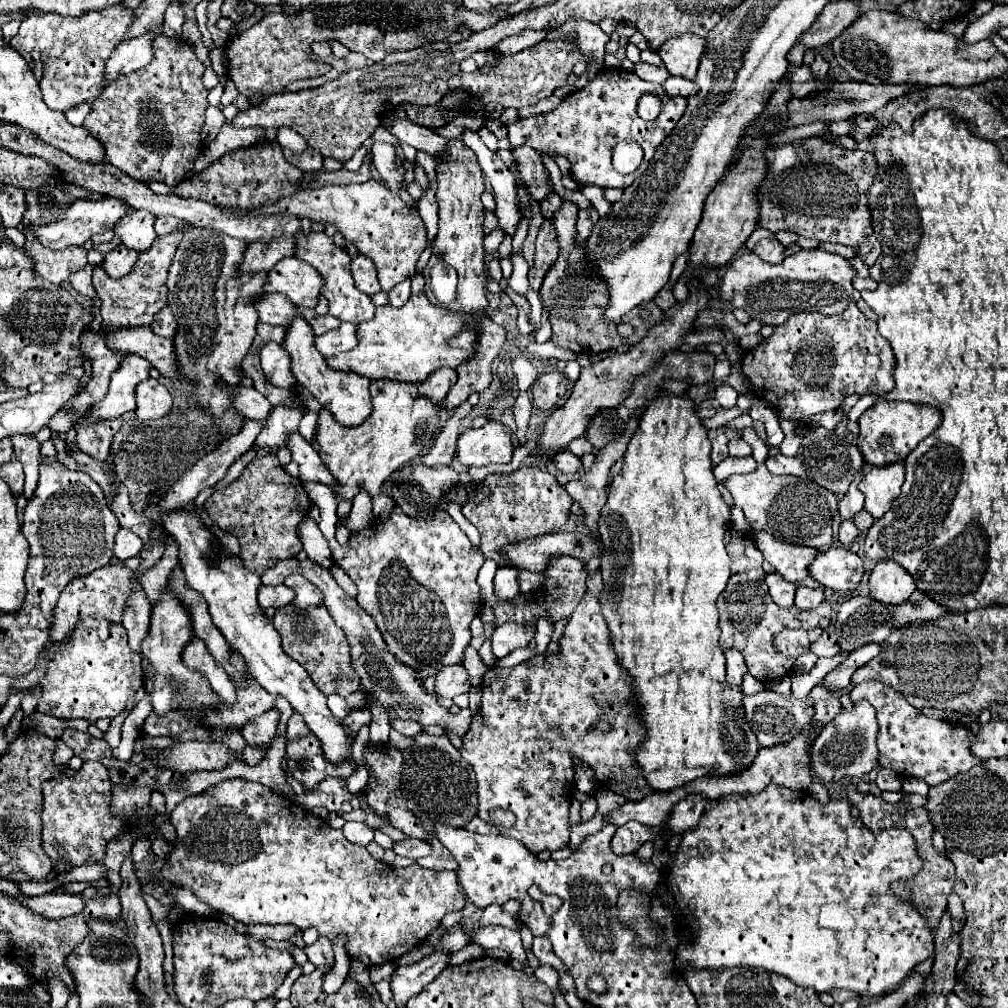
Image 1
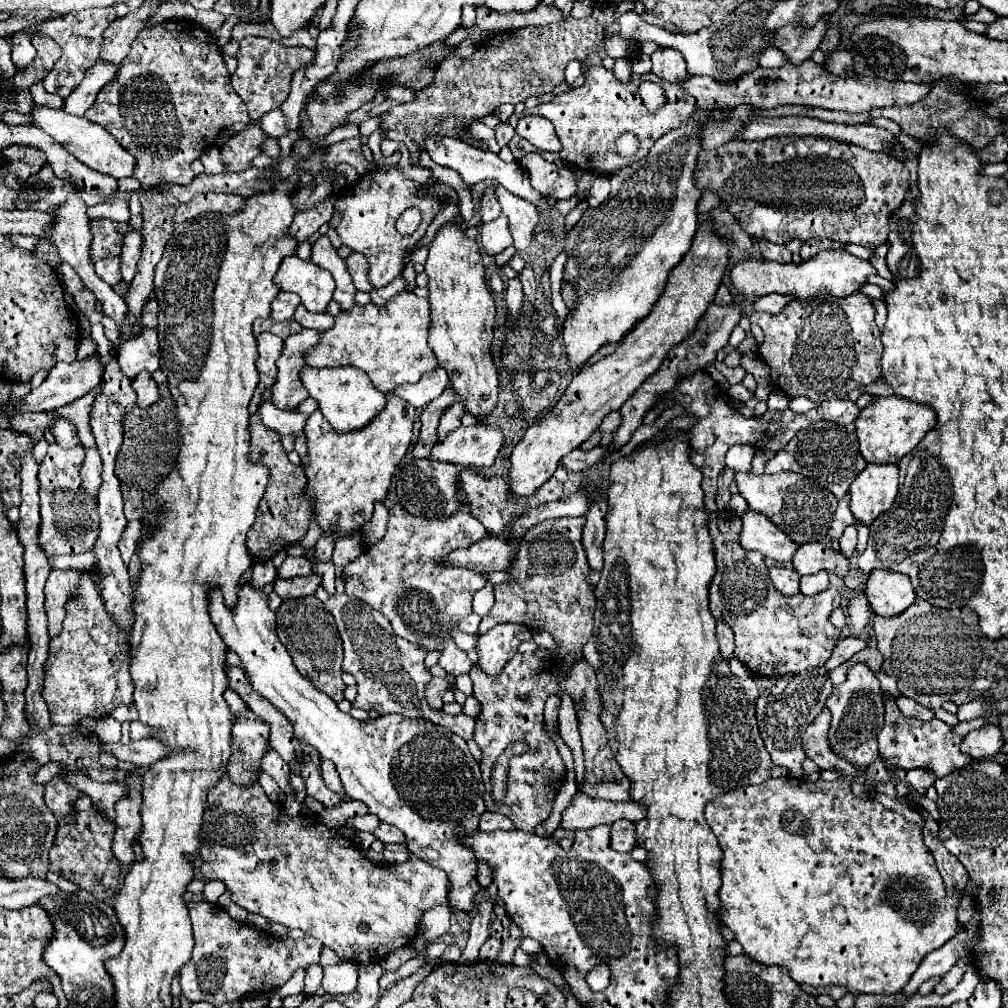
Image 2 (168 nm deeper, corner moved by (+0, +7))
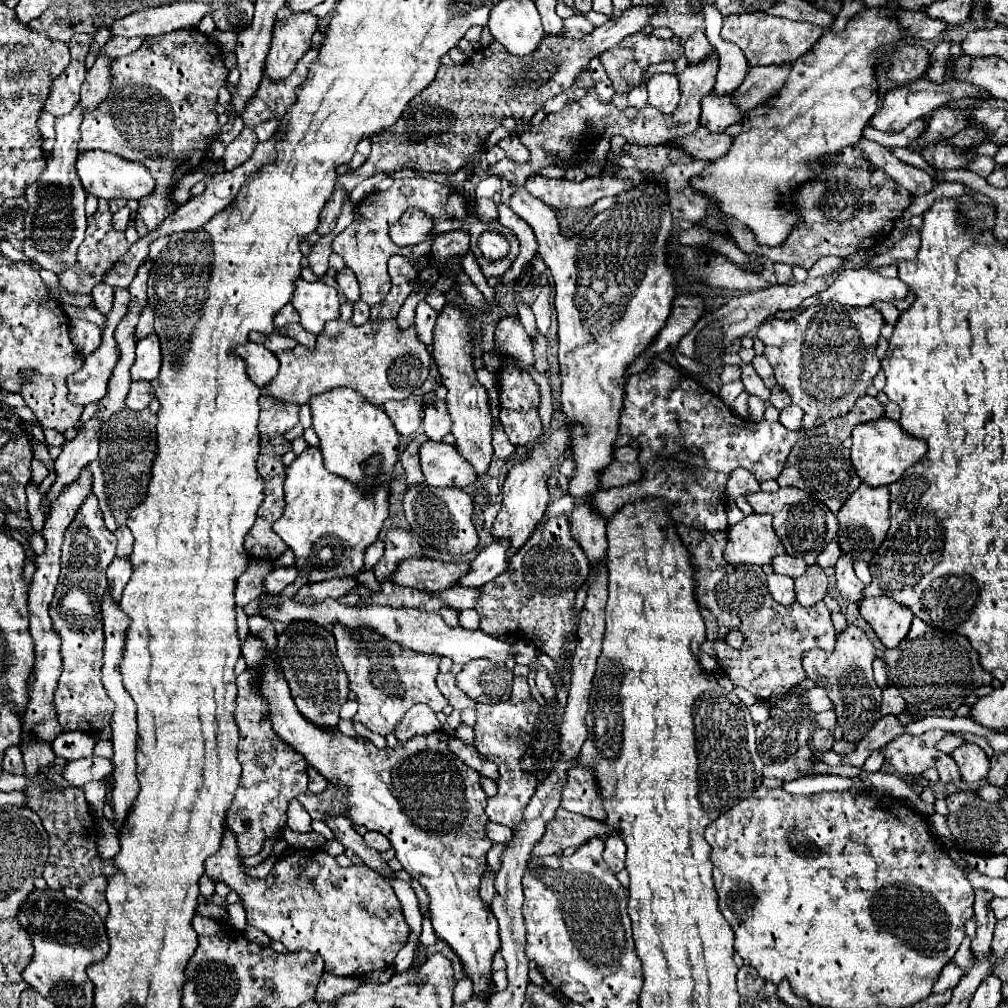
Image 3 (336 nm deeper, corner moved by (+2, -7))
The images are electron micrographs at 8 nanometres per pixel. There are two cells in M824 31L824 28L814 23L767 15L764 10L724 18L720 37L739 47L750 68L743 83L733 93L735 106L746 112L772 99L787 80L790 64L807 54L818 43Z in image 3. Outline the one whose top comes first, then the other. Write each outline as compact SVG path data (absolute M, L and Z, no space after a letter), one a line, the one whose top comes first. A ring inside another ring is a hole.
M764 10L743 12L740 15L729 15L724 18L720 31L724 41L728 41L739 47L746 57L749 68L768 65L790 65L803 54L807 54L825 29L805 21L793 21L784 17L765 14Z
M790 65L750 67L745 80L733 93L735 106L744 112L766 103L779 93L790 72Z

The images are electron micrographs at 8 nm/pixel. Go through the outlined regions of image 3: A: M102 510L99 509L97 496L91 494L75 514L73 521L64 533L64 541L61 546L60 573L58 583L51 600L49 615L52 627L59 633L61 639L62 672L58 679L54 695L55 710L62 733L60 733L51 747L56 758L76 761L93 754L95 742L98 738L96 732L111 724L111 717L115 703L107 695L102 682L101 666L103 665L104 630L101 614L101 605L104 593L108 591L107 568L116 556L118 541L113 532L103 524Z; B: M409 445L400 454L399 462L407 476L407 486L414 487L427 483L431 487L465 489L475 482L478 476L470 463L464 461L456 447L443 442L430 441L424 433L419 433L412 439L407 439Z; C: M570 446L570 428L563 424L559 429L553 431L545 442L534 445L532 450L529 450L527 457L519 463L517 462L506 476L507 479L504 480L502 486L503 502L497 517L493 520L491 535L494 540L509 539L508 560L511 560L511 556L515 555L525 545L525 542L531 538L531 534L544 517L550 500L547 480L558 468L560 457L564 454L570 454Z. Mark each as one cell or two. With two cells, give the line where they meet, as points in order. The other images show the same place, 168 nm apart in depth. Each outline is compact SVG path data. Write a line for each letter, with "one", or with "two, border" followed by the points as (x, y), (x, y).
A: two, border (62, 732), (64, 730), (83, 730), (94, 733)
B: two, border (428, 438), (418, 447), (417, 453), (420, 470), (425, 481)
C: one

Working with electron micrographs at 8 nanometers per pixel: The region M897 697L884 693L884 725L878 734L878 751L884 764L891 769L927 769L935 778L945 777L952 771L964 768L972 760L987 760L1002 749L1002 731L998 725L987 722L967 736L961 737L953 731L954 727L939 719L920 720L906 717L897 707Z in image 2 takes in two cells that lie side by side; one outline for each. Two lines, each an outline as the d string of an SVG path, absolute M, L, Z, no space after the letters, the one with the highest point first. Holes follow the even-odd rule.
M884 693L884 725L878 734L878 751L884 764L891 769L927 769L935 778L945 777L952 771L964 768L972 762L972 757L961 752L960 745L963 738L955 731L954 727L943 723L939 719L920 720L906 717L897 707L897 697Z
M986 721L983 727L970 731L970 733L968 733L968 735L963 738L960 749L961 752L970 755L972 760L987 760L992 758L995 754L1001 752L1002 744L1002 731L1000 727Z

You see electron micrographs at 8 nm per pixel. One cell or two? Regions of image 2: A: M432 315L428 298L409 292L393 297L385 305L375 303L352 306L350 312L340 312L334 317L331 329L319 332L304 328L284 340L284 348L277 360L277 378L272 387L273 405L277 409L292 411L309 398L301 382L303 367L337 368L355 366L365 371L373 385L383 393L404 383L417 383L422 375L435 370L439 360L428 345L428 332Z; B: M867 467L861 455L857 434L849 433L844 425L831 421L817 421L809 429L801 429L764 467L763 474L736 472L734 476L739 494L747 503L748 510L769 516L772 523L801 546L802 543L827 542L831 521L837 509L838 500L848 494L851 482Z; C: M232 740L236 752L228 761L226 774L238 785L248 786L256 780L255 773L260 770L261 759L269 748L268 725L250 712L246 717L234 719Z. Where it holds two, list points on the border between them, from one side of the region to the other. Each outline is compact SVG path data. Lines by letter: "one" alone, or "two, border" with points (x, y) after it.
A: two, border (320, 332), (317, 343), (303, 355), (306, 365)
B: two, border (764, 472), (799, 472), (815, 480), (838, 499)
C: one

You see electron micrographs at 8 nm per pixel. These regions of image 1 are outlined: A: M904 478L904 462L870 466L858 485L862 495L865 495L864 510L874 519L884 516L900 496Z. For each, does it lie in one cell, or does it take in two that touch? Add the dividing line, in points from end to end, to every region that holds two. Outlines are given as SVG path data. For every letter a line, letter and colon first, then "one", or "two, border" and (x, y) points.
A: one

